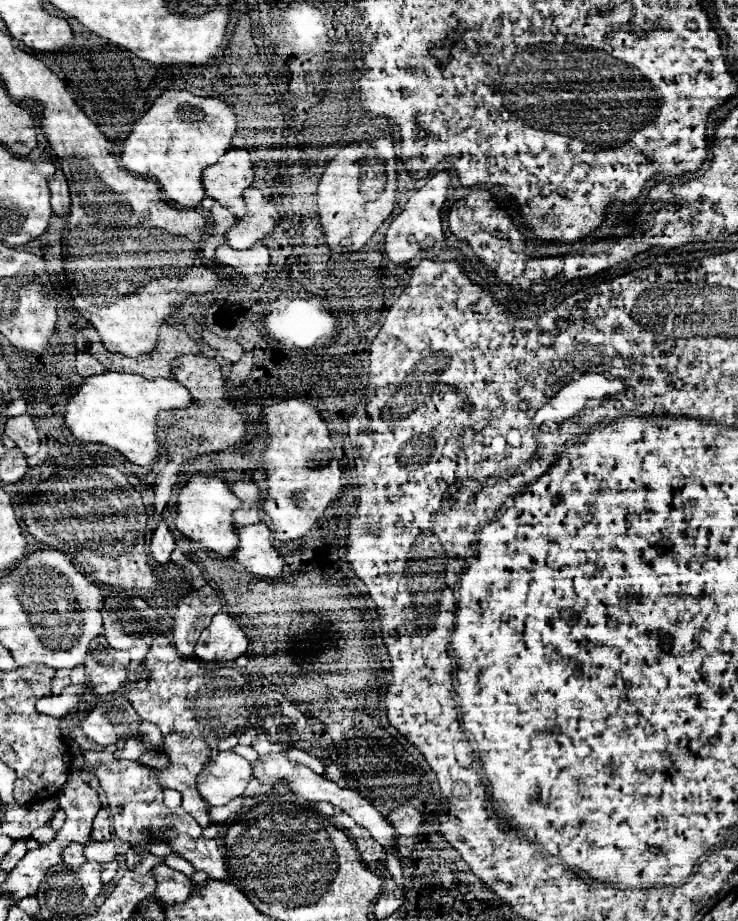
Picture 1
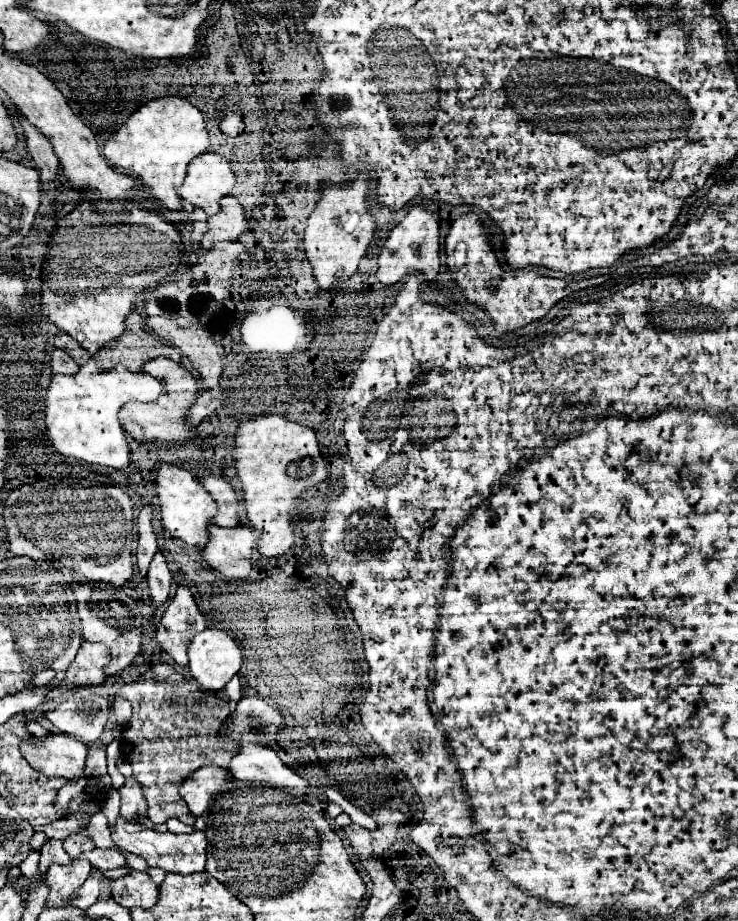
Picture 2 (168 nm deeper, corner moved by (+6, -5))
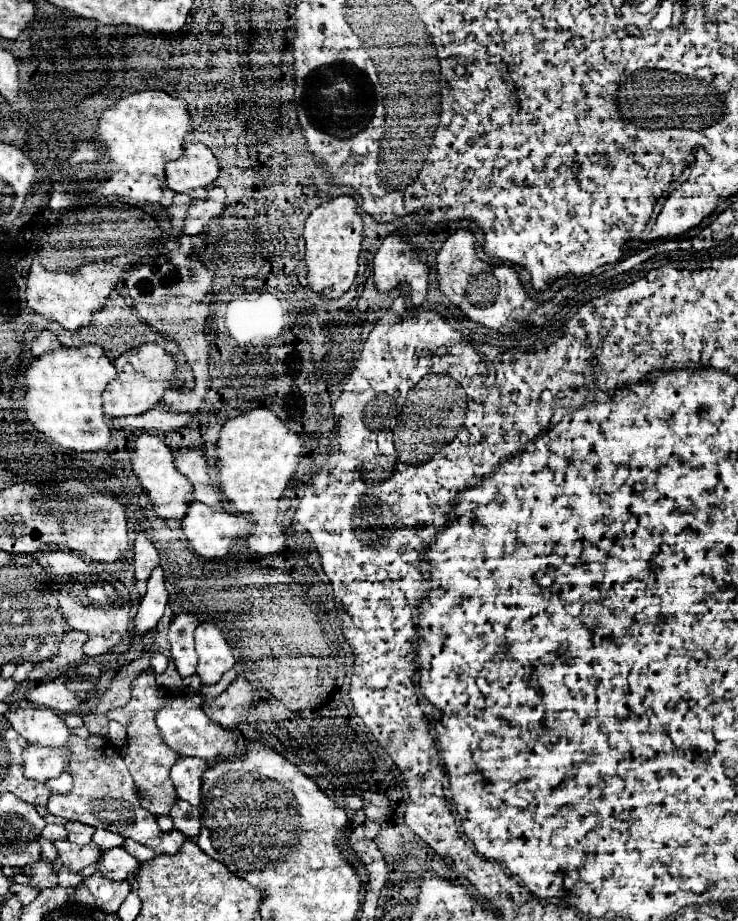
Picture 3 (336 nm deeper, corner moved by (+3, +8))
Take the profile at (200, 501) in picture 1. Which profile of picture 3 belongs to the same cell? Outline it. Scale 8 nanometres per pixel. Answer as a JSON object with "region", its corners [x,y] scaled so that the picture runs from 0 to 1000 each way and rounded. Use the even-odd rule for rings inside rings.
{"region":[[[194,469],[183,480],[180,480],[180,493],[178,493],[178,510],[188,517],[194,532],[199,534],[205,549],[210,552],[210,558],[221,565],[234,565],[243,567],[245,560],[251,560],[251,549],[253,541],[262,539],[262,528],[256,521],[240,512],[234,504],[234,489],[226,486],[213,473]]]}

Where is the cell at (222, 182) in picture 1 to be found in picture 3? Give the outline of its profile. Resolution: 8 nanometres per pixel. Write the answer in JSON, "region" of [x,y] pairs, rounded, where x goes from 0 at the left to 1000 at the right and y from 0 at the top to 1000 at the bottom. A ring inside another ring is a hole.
{"region":[[[251,156],[245,172],[224,180],[226,204],[259,215],[278,215],[280,200],[297,191],[294,172],[275,156]]]}

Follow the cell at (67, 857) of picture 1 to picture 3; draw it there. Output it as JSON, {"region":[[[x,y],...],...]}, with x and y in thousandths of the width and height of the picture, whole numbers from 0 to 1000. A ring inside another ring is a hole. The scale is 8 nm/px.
{"region":[[[64,895],[56,903],[58,910],[69,912],[69,914],[77,914],[77,912],[88,912],[91,910],[91,901],[85,895]]]}

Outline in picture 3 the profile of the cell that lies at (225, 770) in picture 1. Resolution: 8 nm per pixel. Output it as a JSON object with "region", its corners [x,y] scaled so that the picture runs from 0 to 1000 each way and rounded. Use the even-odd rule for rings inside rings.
{"region":[[[240,823],[234,830],[229,845],[237,853],[240,869],[251,869],[259,875],[270,875],[272,871],[272,840],[278,838],[280,827],[267,823]]]}

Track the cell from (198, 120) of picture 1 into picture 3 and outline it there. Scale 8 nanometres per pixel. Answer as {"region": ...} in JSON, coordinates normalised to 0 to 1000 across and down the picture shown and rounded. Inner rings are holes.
{"region":[[[194,98],[183,100],[159,113],[142,117],[131,130],[131,141],[126,143],[123,152],[107,152],[102,156],[99,167],[88,178],[83,178],[77,185],[69,187],[56,187],[50,185],[50,195],[53,198],[66,198],[66,226],[69,228],[99,228],[99,226],[112,226],[112,217],[126,213],[126,195],[137,195],[142,200],[142,213],[164,213],[175,215],[183,219],[191,219],[196,211],[188,208],[202,208],[202,219],[215,221],[218,217],[218,204],[224,200],[224,178],[229,174],[237,174],[248,165],[248,154],[256,143],[256,124],[251,117],[248,109],[232,106],[221,98]]]}

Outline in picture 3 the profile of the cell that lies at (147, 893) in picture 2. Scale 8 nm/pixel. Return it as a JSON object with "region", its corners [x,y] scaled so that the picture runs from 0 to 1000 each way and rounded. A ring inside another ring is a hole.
{"region":[[[150,921],[140,925],[134,936],[134,947],[150,955],[172,955],[175,949],[186,947],[188,936],[167,921]]]}

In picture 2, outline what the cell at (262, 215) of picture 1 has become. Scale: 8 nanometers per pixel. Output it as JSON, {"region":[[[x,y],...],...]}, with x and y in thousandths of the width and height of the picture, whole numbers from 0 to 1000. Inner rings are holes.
{"region":[[[320,214],[301,216],[301,231],[285,236],[282,251],[274,260],[274,270],[287,270],[298,262],[322,262],[333,251],[339,251],[333,229]]]}

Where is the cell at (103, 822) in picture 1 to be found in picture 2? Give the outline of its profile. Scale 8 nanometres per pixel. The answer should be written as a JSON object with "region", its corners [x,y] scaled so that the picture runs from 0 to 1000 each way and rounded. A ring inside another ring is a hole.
{"region":[[[98,904],[87,911],[87,922],[89,926],[98,931],[98,933],[106,933],[111,926],[117,924],[127,924],[130,917],[127,917],[127,911],[117,904]]]}

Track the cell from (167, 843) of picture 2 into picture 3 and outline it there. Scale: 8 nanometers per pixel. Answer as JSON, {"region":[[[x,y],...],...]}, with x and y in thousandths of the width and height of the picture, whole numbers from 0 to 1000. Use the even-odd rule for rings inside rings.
{"region":[[[121,797],[118,801],[93,799],[91,808],[80,812],[37,808],[31,814],[31,834],[34,834],[34,843],[50,849],[64,849],[69,845],[77,845],[80,840],[85,840],[85,834],[91,834],[91,838],[99,843],[99,856],[93,860],[66,862],[64,879],[72,886],[88,890],[104,890],[126,899],[140,899],[164,906],[167,910],[178,910],[205,921],[210,927],[234,927],[253,912],[240,901],[221,906],[215,901],[210,886],[205,882],[196,882],[196,877],[191,877],[183,862],[180,845],[175,843],[175,836],[164,819],[153,812],[153,808],[145,801],[129,797]]]}

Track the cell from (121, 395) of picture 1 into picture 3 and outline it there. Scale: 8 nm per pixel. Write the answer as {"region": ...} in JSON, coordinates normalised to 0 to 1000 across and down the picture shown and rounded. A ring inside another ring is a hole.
{"region":[[[131,374],[83,376],[58,382],[31,402],[31,445],[45,465],[80,484],[104,491],[137,489],[150,480],[150,467],[137,443],[137,426],[142,417],[159,408],[153,393]]]}

